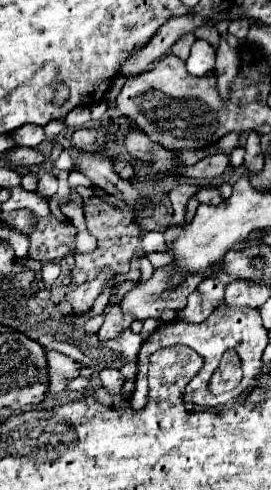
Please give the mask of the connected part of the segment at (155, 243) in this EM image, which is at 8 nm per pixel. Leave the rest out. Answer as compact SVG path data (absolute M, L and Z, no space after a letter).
M157 231L143 233L141 245L143 245L145 253L165 253L165 251L169 251L169 245L167 245L165 237L161 233L157 233Z

